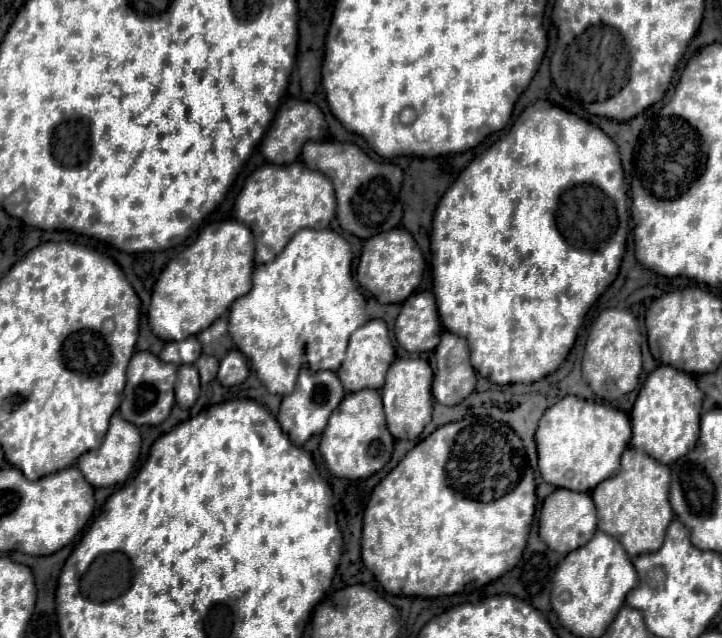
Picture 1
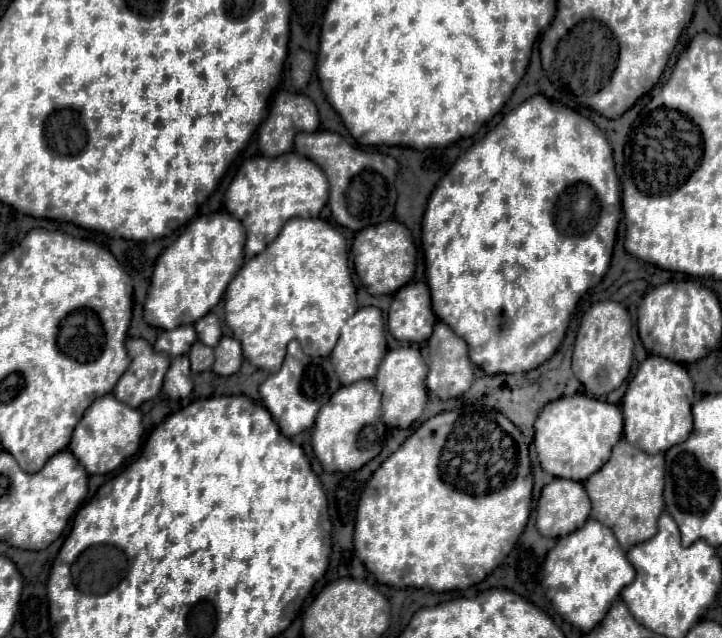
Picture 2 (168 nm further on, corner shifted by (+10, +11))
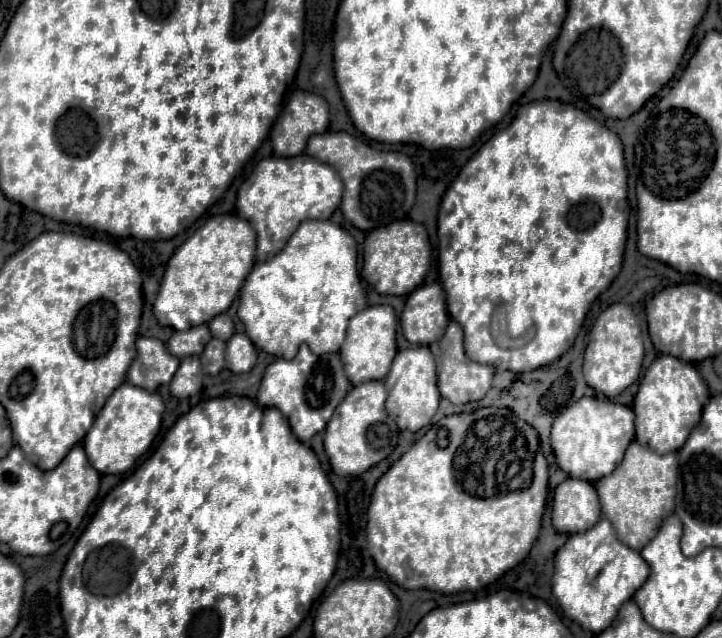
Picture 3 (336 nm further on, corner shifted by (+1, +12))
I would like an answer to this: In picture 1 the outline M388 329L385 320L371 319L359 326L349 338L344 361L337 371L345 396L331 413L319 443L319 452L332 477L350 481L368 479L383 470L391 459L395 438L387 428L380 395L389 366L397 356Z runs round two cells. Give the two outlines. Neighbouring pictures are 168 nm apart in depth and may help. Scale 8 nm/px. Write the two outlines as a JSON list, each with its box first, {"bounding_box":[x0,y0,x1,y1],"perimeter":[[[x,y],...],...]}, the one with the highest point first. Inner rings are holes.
[{"bounding_box":[337,319,397,393],"perimeter":[[[381,319],[367,320],[351,334],[344,361],[337,371],[345,393],[358,392],[364,389],[382,389],[389,366],[395,361],[397,348],[389,333],[386,321]]]},{"bounding_box":[319,390,395,481],"perimeter":[[[380,390],[345,393],[338,408],[331,413],[319,444],[319,452],[332,477],[355,481],[368,479],[383,470],[391,459],[395,438],[387,428]]]}]

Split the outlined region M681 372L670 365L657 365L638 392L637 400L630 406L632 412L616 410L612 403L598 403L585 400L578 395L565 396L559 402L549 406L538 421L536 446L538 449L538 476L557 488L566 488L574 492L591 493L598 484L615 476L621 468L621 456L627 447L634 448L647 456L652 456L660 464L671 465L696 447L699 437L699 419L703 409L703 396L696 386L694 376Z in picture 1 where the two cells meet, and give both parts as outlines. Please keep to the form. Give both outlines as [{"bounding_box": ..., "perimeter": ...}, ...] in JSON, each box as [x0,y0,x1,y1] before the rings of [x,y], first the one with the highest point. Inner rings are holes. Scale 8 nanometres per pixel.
[{"bounding_box":[628,365,704,466],"perimeter":[[[657,365],[646,377],[638,399],[630,406],[632,412],[628,410],[632,431],[629,447],[669,466],[696,447],[704,393],[690,375],[670,365]]]},{"bounding_box":[535,395,632,493],"perimeter":[[[568,395],[545,410],[535,435],[538,476],[543,482],[574,492],[591,493],[603,480],[619,472],[621,456],[632,436],[631,419],[626,410],[622,412],[612,406],[616,405]]]}]

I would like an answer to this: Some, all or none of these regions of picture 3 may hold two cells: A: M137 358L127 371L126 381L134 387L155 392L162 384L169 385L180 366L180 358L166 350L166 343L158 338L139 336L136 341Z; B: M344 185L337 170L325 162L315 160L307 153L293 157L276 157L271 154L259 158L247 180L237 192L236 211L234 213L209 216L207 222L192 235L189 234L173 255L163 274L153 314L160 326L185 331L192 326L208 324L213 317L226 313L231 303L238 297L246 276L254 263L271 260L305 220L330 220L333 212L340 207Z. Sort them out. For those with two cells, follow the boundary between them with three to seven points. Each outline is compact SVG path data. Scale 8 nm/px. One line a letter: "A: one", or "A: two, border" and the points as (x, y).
A: one
B: two, border (234, 212), (246, 219), (255, 233), (255, 261)

